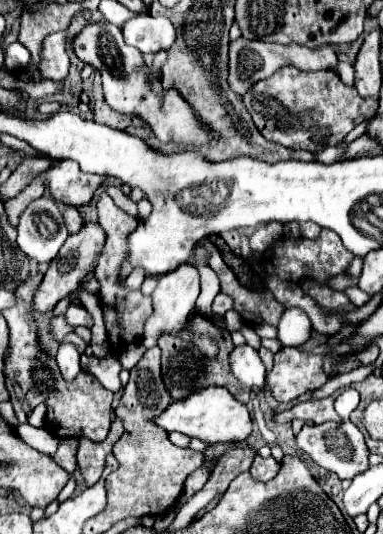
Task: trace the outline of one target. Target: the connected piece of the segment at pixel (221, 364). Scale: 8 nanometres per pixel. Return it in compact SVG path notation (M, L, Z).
M195 314L191 318L191 322L193 322L193 330L195 332L211 334L219 342L219 358L207 362L203 358L201 350L195 348L191 342L185 342L185 340L175 338L175 336L161 336L159 338L159 348L163 352L163 382L165 382L167 390L171 392L171 396L175 400L179 400L179 398L187 398L187 394L193 394L195 390L203 390L207 386L225 386L235 398L239 398L239 402L247 404L251 390L247 386L243 386L241 382L237 382L237 378L231 374L231 368L229 368L229 352L233 348L229 332L219 328L219 326L215 326L209 318L205 318L201 314Z

